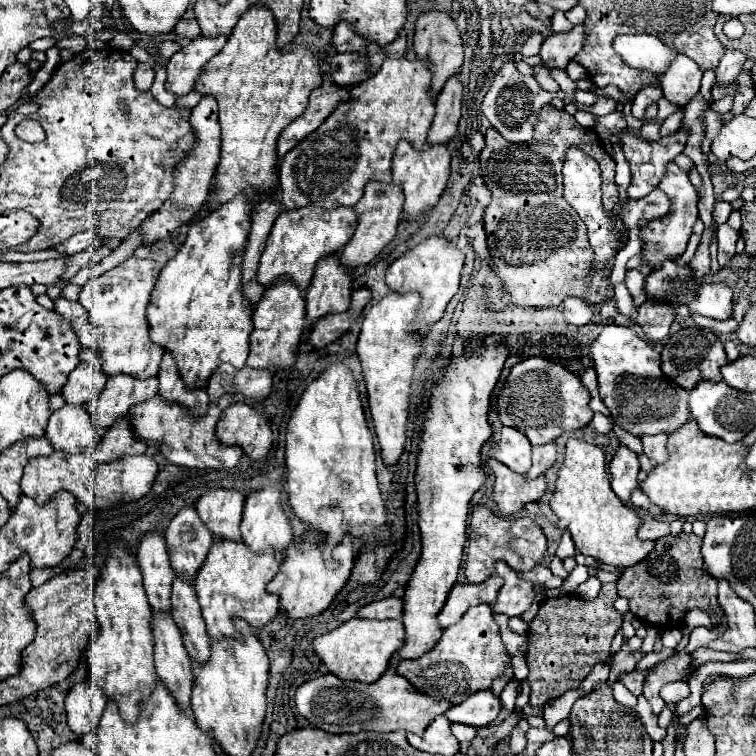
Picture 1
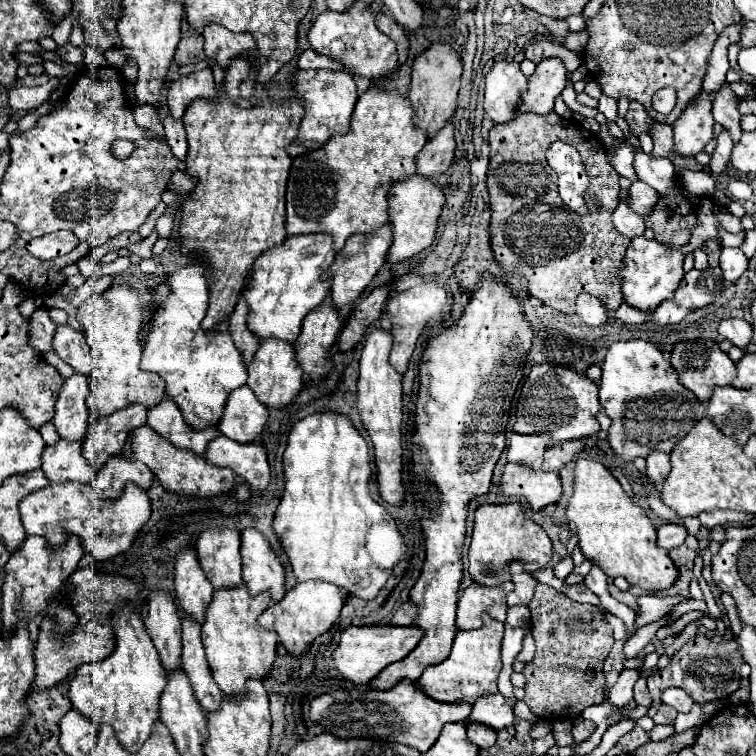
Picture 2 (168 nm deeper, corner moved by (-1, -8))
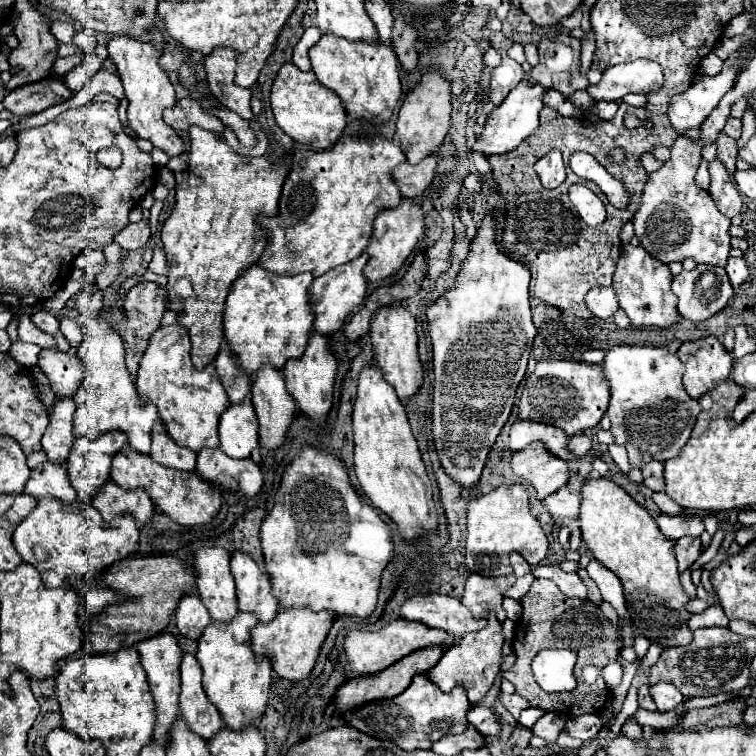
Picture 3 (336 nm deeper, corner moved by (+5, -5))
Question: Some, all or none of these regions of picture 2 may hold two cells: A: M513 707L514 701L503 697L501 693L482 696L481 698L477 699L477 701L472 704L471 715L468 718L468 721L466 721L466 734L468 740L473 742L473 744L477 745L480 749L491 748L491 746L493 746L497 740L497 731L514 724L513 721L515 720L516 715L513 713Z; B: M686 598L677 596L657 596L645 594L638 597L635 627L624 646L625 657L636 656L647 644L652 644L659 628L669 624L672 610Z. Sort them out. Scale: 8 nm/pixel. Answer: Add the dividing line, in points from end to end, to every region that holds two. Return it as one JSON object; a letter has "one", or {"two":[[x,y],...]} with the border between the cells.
{"A":{"two":[[468,720],[472,719],[484,723],[496,731]]},"B":{"two":[[669,614],[665,613],[658,619],[636,629]]}}

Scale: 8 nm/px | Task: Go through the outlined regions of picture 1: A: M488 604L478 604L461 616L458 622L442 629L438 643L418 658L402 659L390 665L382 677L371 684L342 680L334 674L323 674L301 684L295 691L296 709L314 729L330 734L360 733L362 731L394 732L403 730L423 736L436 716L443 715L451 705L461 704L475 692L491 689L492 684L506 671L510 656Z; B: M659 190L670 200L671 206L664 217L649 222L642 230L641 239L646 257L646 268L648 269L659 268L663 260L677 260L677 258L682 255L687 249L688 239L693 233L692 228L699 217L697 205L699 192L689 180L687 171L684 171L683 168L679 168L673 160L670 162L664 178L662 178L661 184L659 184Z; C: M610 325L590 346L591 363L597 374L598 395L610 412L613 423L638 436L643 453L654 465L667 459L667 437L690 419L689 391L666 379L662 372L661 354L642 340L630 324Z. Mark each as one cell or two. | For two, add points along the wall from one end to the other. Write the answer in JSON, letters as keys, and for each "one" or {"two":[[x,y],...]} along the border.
{"A":{"two":[[393,665],[394,669],[417,691],[433,699],[444,700],[450,705]]},"B":"one","C":{"two":[[667,433],[660,431],[652,434],[641,433],[638,436]]}}

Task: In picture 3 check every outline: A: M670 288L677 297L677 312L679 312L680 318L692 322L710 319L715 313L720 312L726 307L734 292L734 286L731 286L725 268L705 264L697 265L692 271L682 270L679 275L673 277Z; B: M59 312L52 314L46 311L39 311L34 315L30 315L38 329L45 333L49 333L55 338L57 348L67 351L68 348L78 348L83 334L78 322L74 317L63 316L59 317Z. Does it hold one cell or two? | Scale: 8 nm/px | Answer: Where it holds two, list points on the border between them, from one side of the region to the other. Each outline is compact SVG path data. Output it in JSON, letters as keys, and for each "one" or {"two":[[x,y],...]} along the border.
{"A":"one","B":{"two":[[52,314],[59,321],[58,327],[68,342],[69,347]]}}

